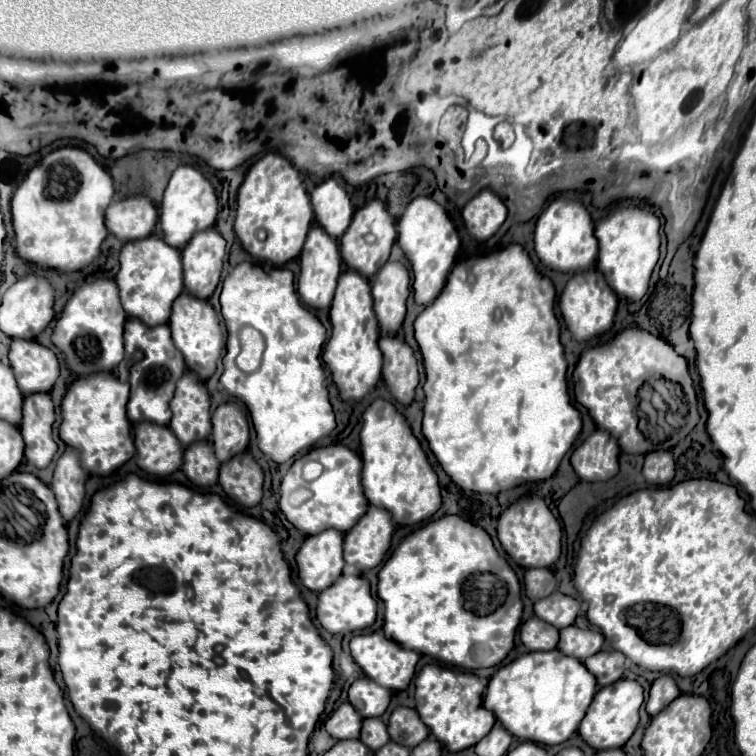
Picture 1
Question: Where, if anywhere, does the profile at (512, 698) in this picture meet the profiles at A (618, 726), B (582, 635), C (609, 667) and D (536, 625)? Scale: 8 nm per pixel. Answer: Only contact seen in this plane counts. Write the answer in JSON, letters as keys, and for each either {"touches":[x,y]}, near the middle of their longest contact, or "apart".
{"A":{"touches":[586,709]},"B":{"touches":[569,655]},"C":{"touches":[591,672]},"D":{"touches":[540,650]}}

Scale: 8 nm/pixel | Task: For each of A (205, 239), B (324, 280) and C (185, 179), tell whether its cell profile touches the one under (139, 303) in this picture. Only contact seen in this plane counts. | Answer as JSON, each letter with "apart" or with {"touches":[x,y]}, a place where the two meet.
{"A":{"touches":[182,271]},"B":"apart","C":{"touches":[169,244]}}

